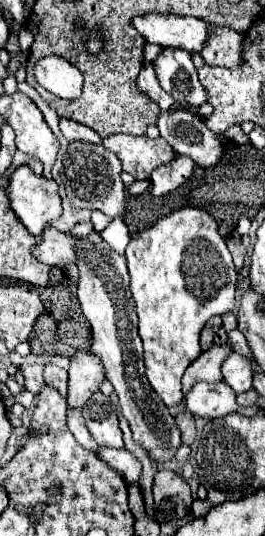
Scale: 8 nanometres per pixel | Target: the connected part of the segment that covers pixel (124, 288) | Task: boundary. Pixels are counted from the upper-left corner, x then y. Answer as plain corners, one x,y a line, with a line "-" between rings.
90,232
88,236
78,236
78,240
76,240
76,266
80,270
80,280
78,280
80,308
92,326
92,352
96,356
100,356
100,360
102,360
102,366
106,370
106,380
112,382
112,386
120,398
122,414
130,422
134,440
142,448
146,448
146,452
150,454
150,458
154,462
170,460
176,454
178,446
182,444
180,430
178,430
172,414
162,404
158,394
150,388
150,382
144,376
142,342
138,336
138,316
136,316
136,308
134,308
134,300
132,300
132,292
130,292
130,276
128,276
128,268
126,268
126,258
118,252
112,252
112,248
102,240
102,236
98,232

